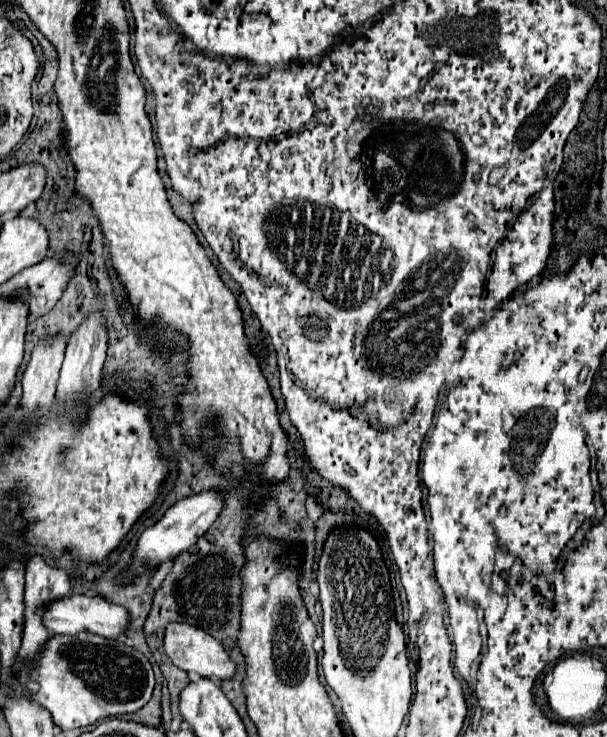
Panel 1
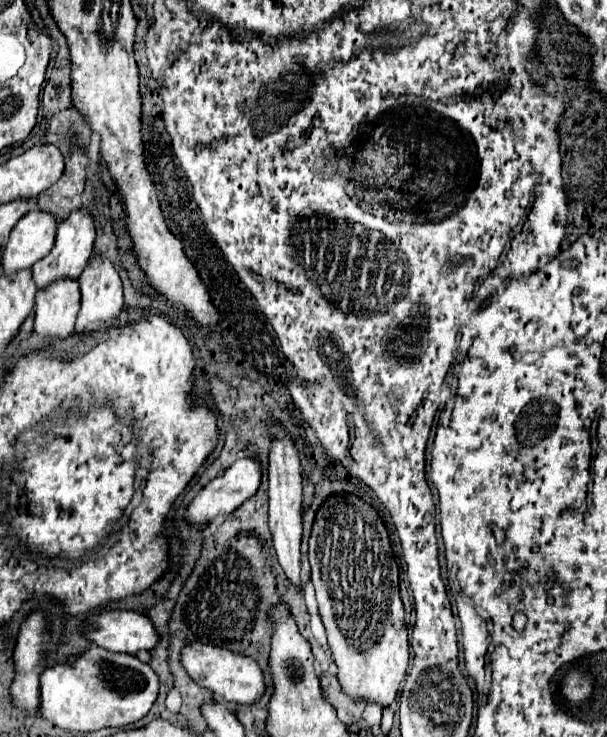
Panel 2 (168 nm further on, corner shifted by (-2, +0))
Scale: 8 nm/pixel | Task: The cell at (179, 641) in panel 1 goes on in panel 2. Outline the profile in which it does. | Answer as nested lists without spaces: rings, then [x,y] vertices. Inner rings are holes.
[[[193,642],[193,644],[183,648],[181,662],[183,662],[185,670],[189,672],[189,676],[199,686],[211,690],[217,698],[223,698],[227,702],[237,702],[237,704],[249,704],[251,706],[265,692],[265,680],[263,680],[263,672],[259,668],[259,664],[249,656],[229,652],[227,648]]]

